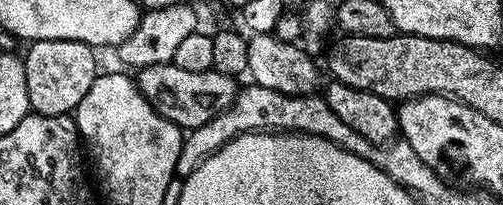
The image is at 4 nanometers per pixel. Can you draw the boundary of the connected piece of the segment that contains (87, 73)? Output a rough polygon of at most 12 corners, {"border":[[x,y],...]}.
{"border":[[32,41],[22,58],[30,108],[70,114],[93,87],[96,50]]}

